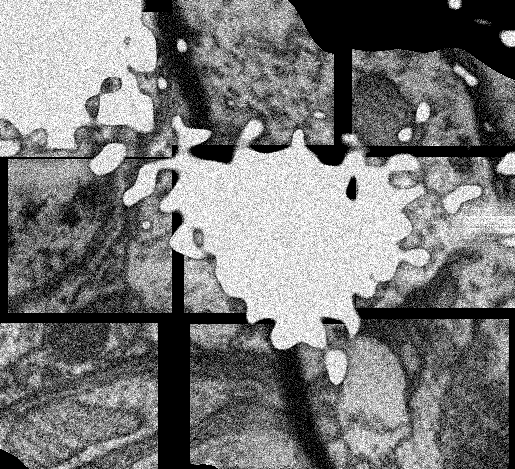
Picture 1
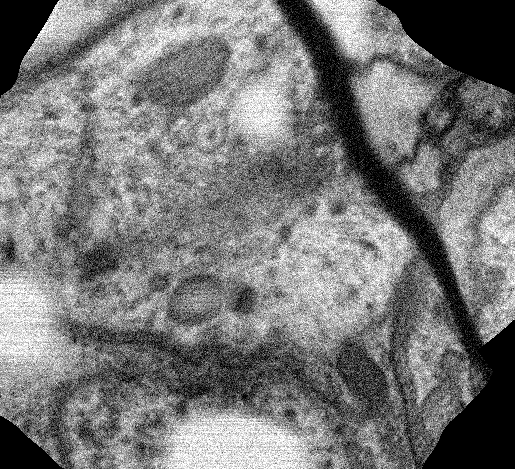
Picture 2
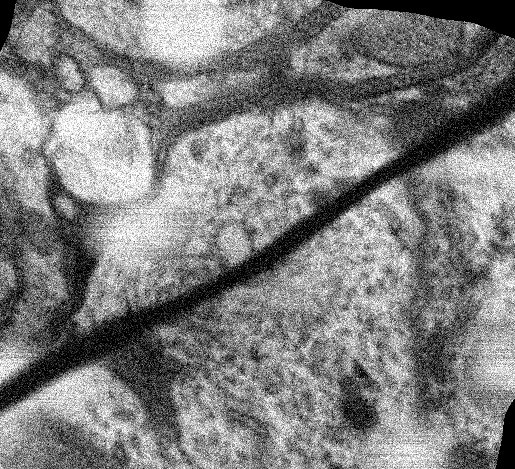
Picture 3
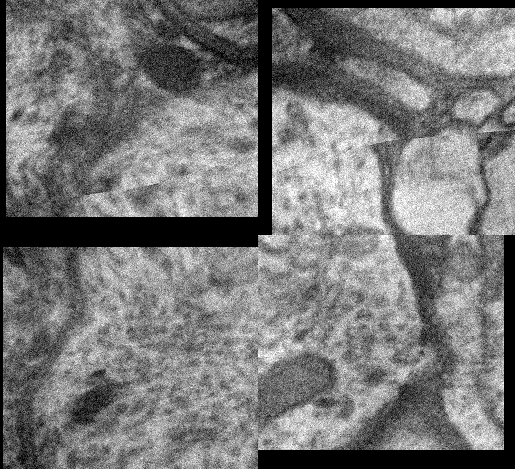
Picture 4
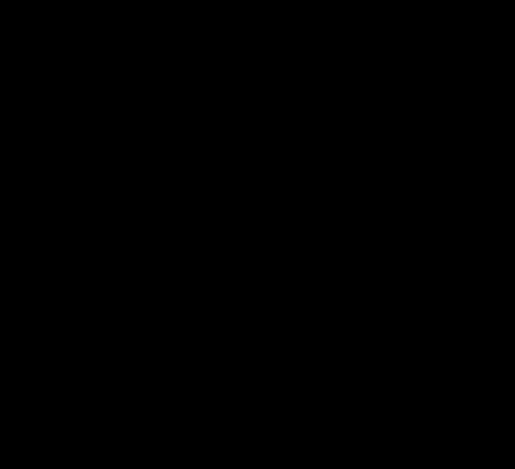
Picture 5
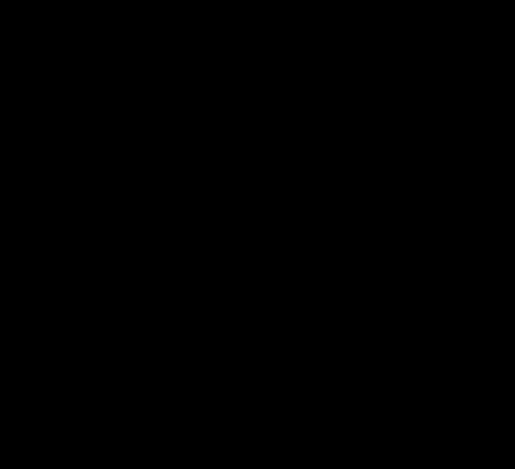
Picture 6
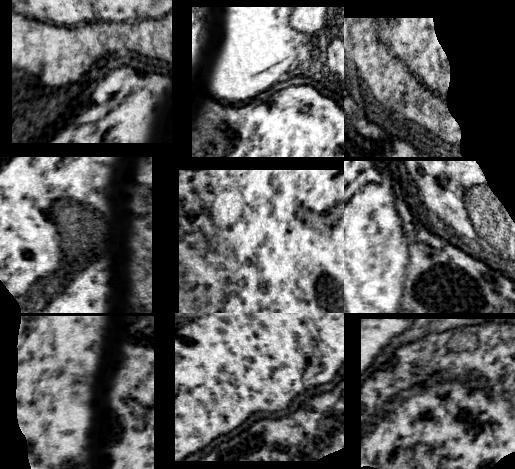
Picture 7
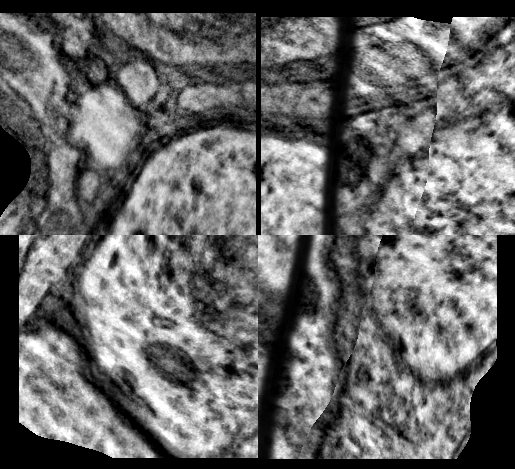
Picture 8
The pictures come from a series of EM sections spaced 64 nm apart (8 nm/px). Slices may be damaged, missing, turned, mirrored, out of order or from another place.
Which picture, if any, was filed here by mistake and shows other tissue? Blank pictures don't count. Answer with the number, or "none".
none

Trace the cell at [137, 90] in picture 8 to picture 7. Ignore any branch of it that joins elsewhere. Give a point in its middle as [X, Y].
[309, 13]

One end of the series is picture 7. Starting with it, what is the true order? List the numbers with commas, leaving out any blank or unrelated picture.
7, 3, 4, 1, 2, 8

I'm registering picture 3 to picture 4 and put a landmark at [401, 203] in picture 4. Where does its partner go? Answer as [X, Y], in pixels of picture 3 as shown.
[139, 178]

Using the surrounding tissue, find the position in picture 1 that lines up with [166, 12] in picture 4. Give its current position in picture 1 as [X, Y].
[41, 391]

